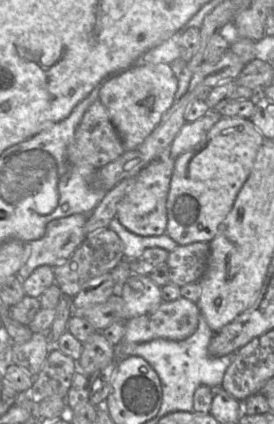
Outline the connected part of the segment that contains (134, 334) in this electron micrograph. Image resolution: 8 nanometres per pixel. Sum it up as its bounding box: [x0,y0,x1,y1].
[123,297,200,343]

